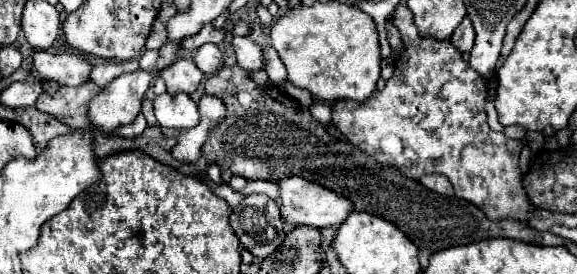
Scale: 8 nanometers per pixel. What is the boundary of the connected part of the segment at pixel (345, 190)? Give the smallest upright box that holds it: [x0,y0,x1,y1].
[97,44,541,252]

